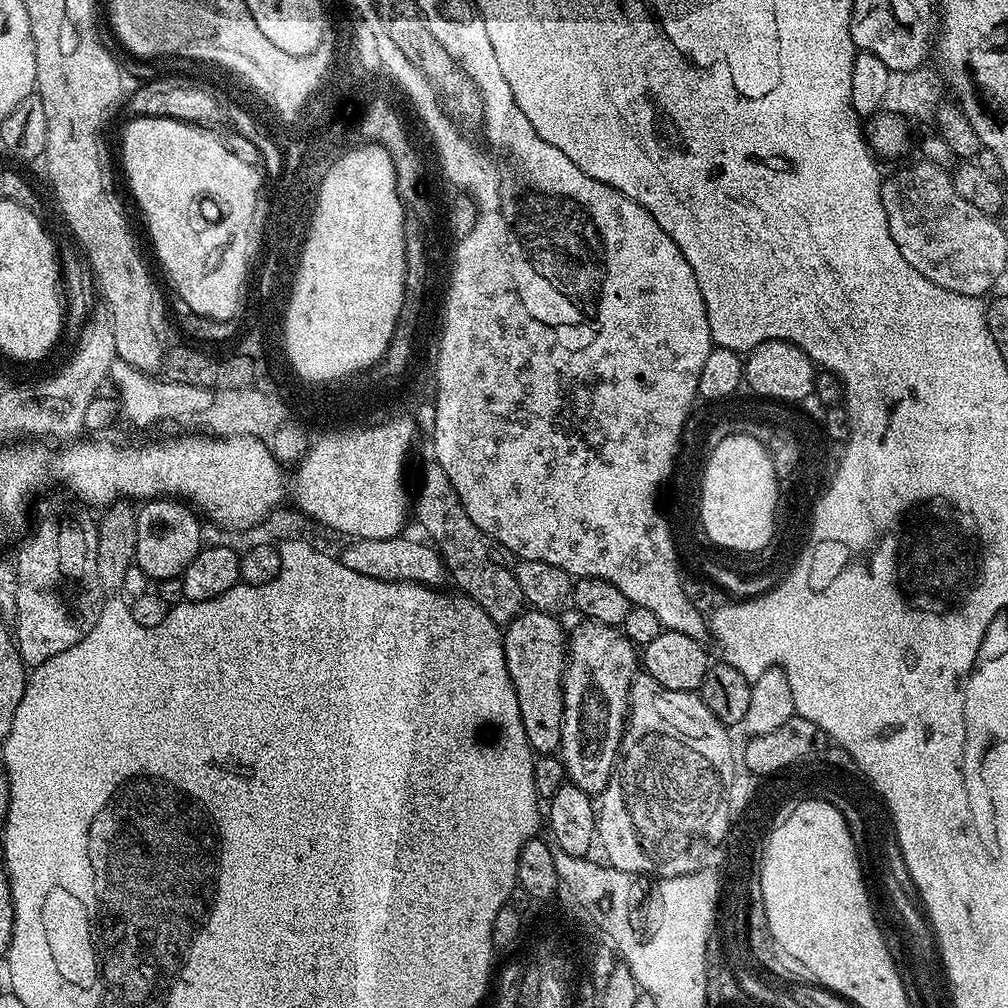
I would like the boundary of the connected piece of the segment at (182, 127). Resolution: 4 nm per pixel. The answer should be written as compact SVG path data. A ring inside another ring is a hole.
M138 117L129 119L128 125L124 128L124 172L128 175L128 184L132 187L132 196L136 199L136 204L140 207L140 212L144 215L144 220L148 223L150 243L160 248L162 260L159 267L164 269L168 280L173 284L175 295L182 298L192 307L197 307L201 311L208 311L215 316L229 316L231 310L235 308L239 299L240 279L242 278L243 263L246 262L246 229L248 229L248 215L253 208L258 205L256 195L260 192L260 180L262 184L262 172L259 167L242 162L237 155L230 153L223 145L221 137L212 133L207 127L197 127L193 123L184 123L181 120L172 120L170 117Z

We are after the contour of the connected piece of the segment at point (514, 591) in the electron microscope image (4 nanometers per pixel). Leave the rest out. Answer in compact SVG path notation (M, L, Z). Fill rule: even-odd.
M429 462L424 468L424 477L420 480L420 493L414 496L414 516L424 527L427 539L444 559L444 566L449 577L456 579L461 593L473 600L495 624L507 626L515 616L525 611L526 603L522 587L518 584L514 557L508 549L501 546L490 534L478 530L470 522L470 514L462 506L446 470L435 462Z

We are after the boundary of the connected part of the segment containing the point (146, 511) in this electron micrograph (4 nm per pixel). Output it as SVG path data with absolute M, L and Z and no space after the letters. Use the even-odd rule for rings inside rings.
M157 498L139 505L136 513L137 548L135 567L141 568L152 582L183 576L186 566L194 562L200 552L200 520L183 501ZM200 519L200 520L199 520Z

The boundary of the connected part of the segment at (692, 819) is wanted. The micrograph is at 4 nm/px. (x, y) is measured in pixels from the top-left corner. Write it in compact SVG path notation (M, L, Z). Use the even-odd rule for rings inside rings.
M647 674L633 678L627 727L614 771L616 781L600 793L596 810L598 844L604 847L604 856L615 871L635 872L648 878L686 875L684 868L692 869L696 856L712 840L720 840L720 832L724 832L724 780L728 780L728 771L732 770L722 768L719 758L723 748L734 741L733 734L728 732L731 731L714 718L696 692L666 690L666 686L654 682Z

